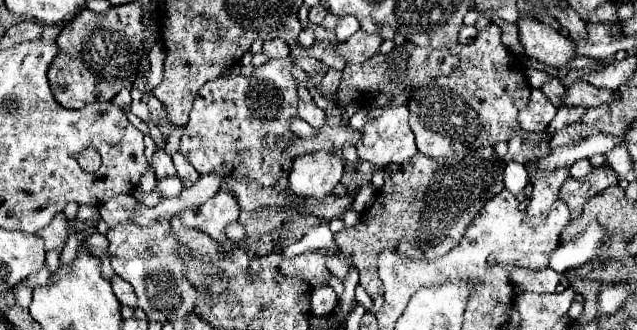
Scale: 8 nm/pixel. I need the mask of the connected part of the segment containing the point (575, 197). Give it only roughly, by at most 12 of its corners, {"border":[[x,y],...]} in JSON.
{"border":[[600,166],[584,178],[568,178],[560,200],[572,218],[596,194],[616,186],[610,166]]}

